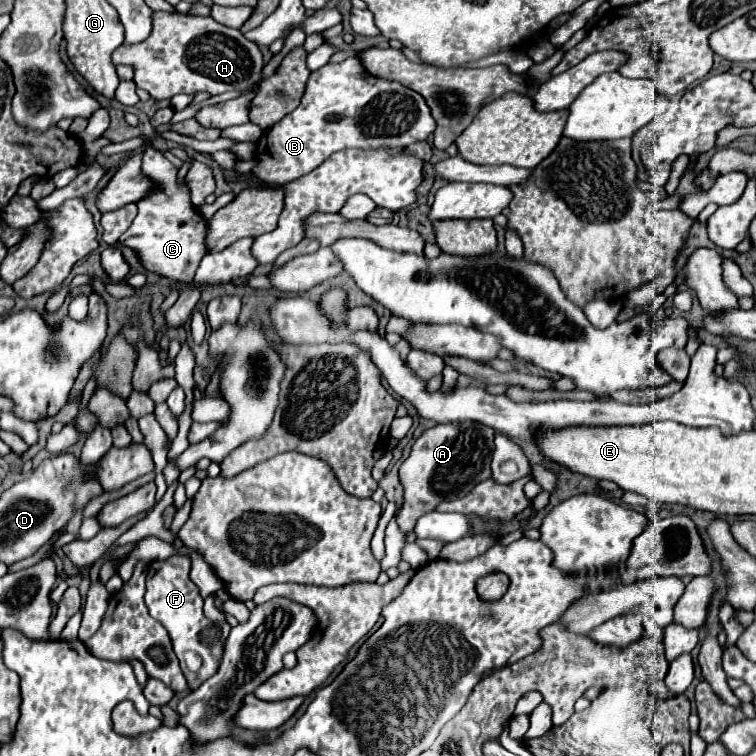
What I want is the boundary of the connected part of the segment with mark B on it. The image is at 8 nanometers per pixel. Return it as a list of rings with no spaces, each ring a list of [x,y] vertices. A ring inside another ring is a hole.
[[[350,57],[338,65],[324,65],[318,71],[310,73],[308,87],[300,105],[292,113],[288,113],[282,121],[278,121],[272,129],[264,131],[262,139],[258,141],[256,157],[260,163],[256,169],[252,169],[252,173],[264,183],[282,185],[296,177],[302,177],[304,173],[310,173],[336,151],[380,149],[380,147],[402,149],[412,143],[426,141],[430,133],[434,133],[434,119],[420,93],[408,89],[398,81],[370,75],[358,57]]]

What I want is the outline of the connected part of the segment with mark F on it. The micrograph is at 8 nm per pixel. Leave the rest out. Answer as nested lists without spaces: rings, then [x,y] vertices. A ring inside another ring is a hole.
[[[174,555],[164,561],[152,561],[148,565],[144,599],[146,599],[150,615],[154,619],[158,619],[170,633],[172,647],[180,659],[188,687],[198,689],[202,685],[202,681],[210,679],[218,671],[222,655],[224,655],[224,641],[228,639],[232,627],[226,621],[210,621],[204,615],[204,609],[202,609],[204,599],[202,599],[198,587],[190,581],[190,559],[182,557],[182,555]],[[186,651],[194,651],[202,657],[202,667],[198,671],[190,671],[186,667],[186,661],[184,661]]]

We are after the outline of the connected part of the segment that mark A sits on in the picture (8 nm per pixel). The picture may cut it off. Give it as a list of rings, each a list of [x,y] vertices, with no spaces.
[[[476,421],[438,423],[426,429],[412,445],[410,457],[400,465],[400,481],[404,485],[404,505],[396,517],[402,533],[408,533],[420,515],[430,513],[440,501],[464,497],[472,487],[490,477],[490,461],[494,453],[494,429]]]

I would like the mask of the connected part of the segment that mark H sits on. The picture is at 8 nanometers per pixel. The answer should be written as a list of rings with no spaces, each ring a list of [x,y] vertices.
[[[154,11],[152,33],[142,43],[122,43],[112,53],[114,65],[134,67],[134,83],[148,91],[152,99],[166,101],[176,93],[208,91],[220,95],[226,91],[244,91],[262,79],[262,53],[238,29],[228,29],[212,17],[194,17],[182,13]]]

